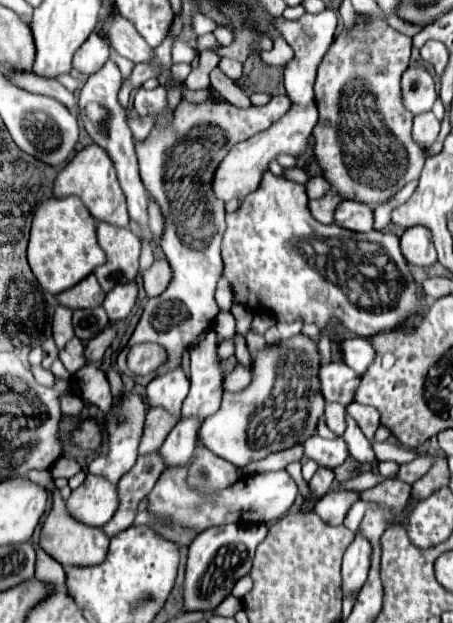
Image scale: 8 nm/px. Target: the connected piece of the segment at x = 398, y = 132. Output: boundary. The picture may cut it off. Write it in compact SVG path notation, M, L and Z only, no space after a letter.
M371 17L371 23L365 27L361 19L357 19L355 29L343 31L335 37L331 49L325 53L315 79L315 101L319 107L319 123L313 131L313 153L321 167L323 179L331 185L329 191L321 199L309 201L309 209L319 223L333 223L335 209L339 201L359 201L377 205L399 189L403 189L409 181L417 181L427 159L425 149L421 149L411 137L413 113L403 107L401 101L401 75L409 67L411 55L411 37L395 31L385 21Z

